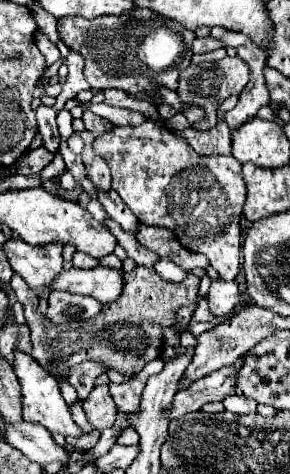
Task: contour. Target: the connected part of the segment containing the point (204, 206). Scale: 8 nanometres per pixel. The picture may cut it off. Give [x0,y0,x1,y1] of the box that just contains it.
[93,119,245,281]

